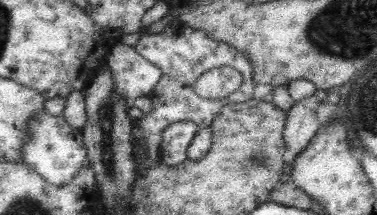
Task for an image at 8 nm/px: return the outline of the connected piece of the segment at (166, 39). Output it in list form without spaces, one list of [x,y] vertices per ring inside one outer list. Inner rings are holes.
[[[171,25],[157,34],[149,35],[143,31],[139,40],[133,45],[133,49],[144,57],[149,63],[156,65],[161,72],[155,88],[148,94],[152,109],[141,119],[133,122],[131,135],[136,139],[136,158],[147,167],[156,166],[159,163],[159,151],[162,141],[162,131],[171,124],[192,121],[197,127],[205,128],[215,119],[219,110],[226,104],[244,103],[253,99],[251,76],[251,62],[246,55],[237,51],[234,47],[221,43],[218,40],[207,37],[206,33],[193,30],[184,25]],[[229,66],[235,69],[241,76],[241,85],[237,91],[220,100],[201,99],[193,93],[193,84],[197,78],[208,69]]]

